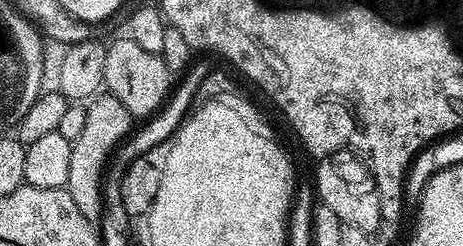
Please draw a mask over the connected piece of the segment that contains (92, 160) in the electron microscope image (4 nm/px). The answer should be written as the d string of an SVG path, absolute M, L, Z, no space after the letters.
M110 93L92 98L89 106L91 108L83 115L83 128L80 129L79 136L74 136L71 145L69 181L65 190L69 193L69 197L73 197L77 209L81 209L83 216L90 223L98 224L103 217L105 172L116 148L127 139L132 130L133 117L129 109L125 109L125 105L121 105L121 101L117 101L117 97L113 97Z

